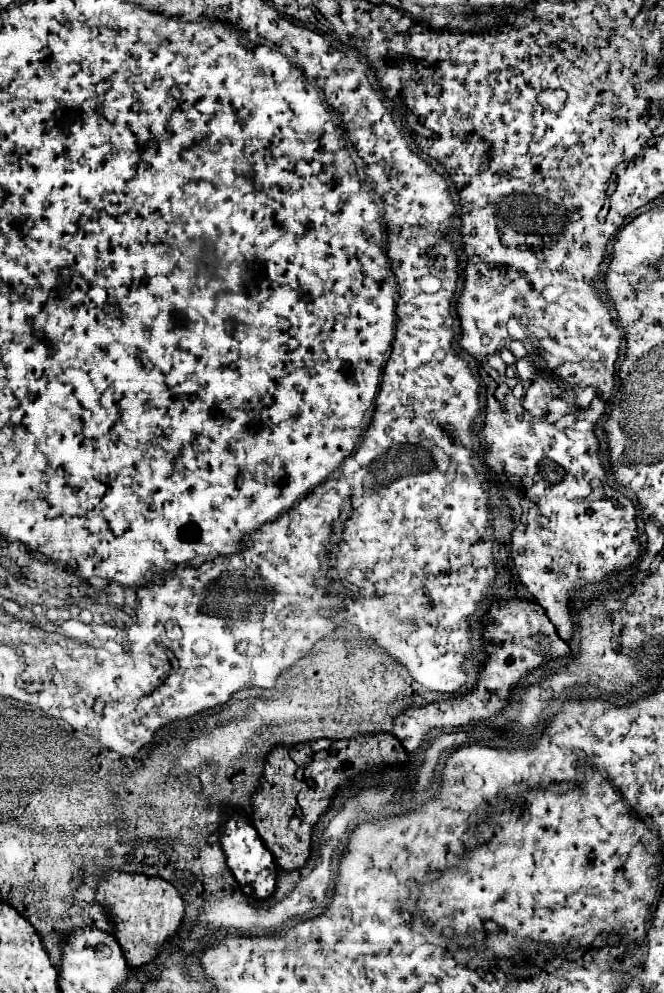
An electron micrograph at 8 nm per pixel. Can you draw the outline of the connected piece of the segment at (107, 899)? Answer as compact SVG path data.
M109 871L99 883L97 901L109 911L113 935L119 941L131 969L139 969L141 965L155 961L163 949L163 943L177 935L185 917L185 903L181 895L171 883L159 877Z

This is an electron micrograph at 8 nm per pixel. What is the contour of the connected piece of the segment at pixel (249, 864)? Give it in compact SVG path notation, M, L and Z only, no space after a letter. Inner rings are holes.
M239 813L231 815L231 819L221 827L221 845L227 857L227 865L233 871L235 879L239 881L247 897L255 895L259 899L267 899L275 893L275 887L277 887L275 859L271 851L265 847L265 843L259 839L259 833L255 831L255 827L251 827L243 815Z

